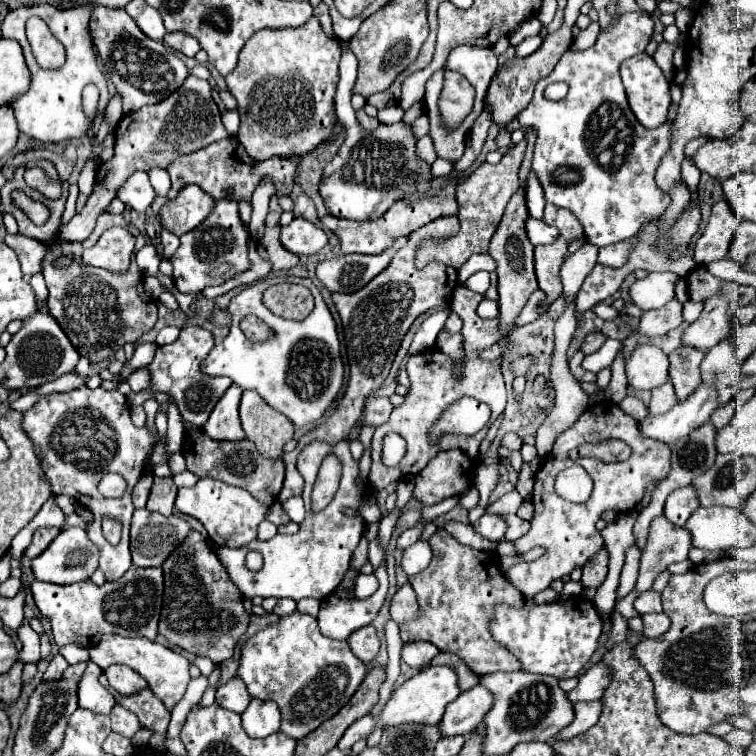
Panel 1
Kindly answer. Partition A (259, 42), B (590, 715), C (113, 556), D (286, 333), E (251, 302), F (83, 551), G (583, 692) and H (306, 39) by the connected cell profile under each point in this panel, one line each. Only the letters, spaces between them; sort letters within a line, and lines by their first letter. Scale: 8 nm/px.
A H
B
C
D E
F
G

